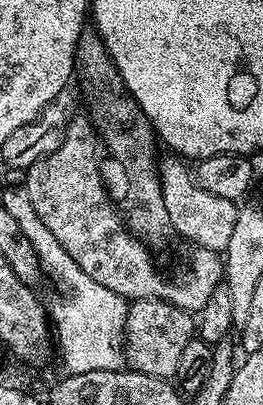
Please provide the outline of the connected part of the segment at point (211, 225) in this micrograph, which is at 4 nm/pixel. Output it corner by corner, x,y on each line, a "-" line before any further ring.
169,158
173,159
160,160
159,170
163,203
174,232
178,236
182,235
183,238
190,239
197,247
206,247
218,253
224,252
225,246
231,241
231,233
235,230
238,204
227,197
215,197
215,193
203,189
192,178
185,179
186,164
180,158

